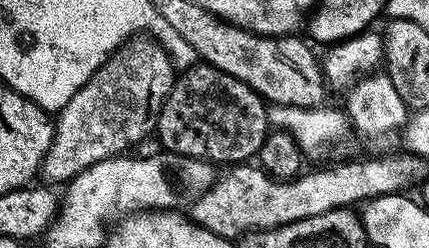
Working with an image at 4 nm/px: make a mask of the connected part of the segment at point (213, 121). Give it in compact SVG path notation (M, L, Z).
M197 63L179 74L160 112L156 133L178 157L193 157L213 166L235 167L259 158L270 132L270 109L252 88L212 65Z

